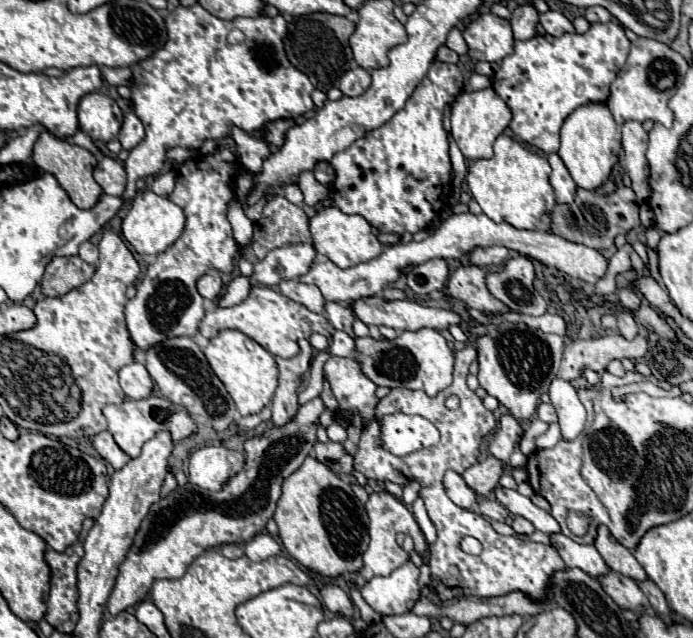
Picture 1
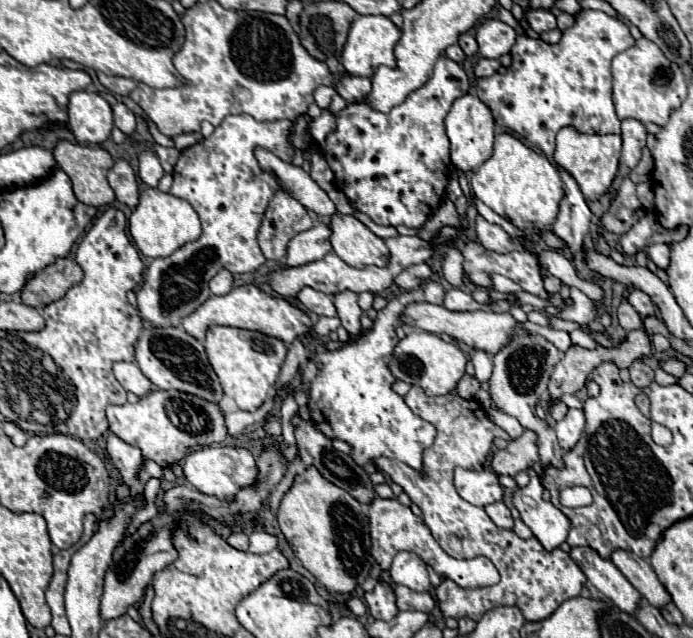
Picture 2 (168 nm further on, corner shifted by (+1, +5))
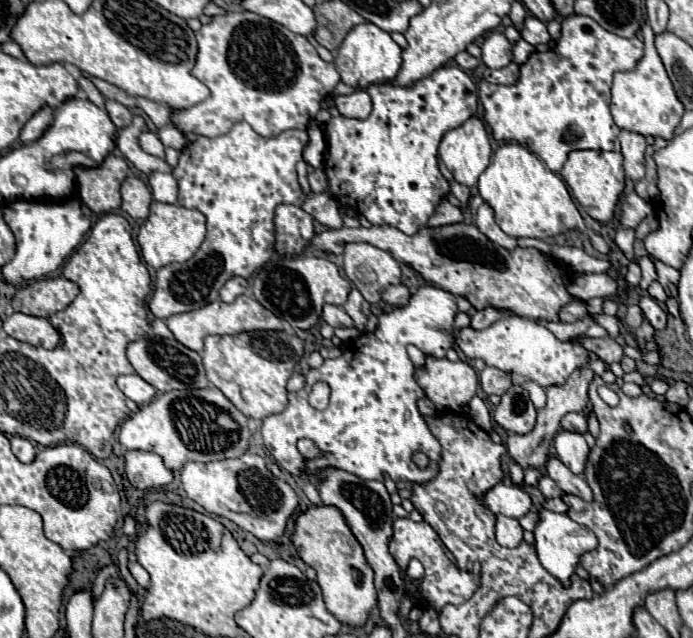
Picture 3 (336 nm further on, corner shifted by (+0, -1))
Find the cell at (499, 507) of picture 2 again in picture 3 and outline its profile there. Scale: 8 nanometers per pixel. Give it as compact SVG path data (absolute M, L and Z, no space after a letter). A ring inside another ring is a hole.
M498 514L496 516L496 540L506 548L516 548L522 542L522 526L516 518L508 518Z

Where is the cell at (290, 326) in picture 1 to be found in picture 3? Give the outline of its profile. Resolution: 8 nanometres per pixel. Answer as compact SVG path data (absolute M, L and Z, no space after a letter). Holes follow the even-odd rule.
M246 294L238 296L232 304L216 300L194 312L170 316L166 324L174 332L178 342L182 342L184 346L196 352L204 350L204 336L208 334L242 334L242 332L256 332L256 330L282 330L282 320L274 316L270 310L266 310L254 296L246 296Z

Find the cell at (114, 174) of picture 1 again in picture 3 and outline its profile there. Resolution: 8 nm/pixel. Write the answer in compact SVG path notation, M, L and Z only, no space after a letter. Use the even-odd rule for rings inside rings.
M128 176L122 182L120 194L122 194L122 210L128 212L134 220L144 220L148 216L148 206L150 206L152 194L140 178Z

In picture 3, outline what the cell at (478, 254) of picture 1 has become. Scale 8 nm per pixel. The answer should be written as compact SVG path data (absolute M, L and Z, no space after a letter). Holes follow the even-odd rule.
M482 204L478 208L478 214L476 214L476 226L478 230L488 238L492 240L494 244L506 248L506 250L514 250L518 246L518 240L514 236L508 236L506 232L500 230L500 226L494 222L494 214L492 214L492 208L488 204Z

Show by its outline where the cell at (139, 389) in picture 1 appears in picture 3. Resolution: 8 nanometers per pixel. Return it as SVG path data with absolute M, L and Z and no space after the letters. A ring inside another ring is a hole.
M138 374L118 376L116 384L118 384L118 388L120 388L130 400L134 400L138 406L148 404L148 402L156 396L156 390L154 390L148 382L144 382Z

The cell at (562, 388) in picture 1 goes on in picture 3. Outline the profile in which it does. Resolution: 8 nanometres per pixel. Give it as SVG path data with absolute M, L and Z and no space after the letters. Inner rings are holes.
M560 430L554 438L554 450L556 456L574 472L574 474L582 474L584 472L584 464L588 458L588 444L584 434L580 432L570 432L570 430Z

